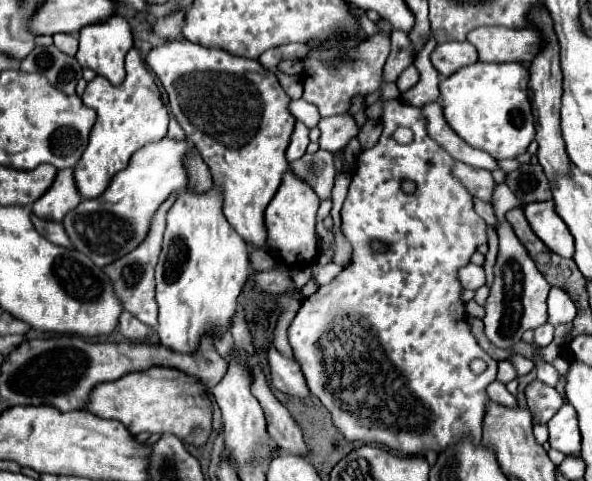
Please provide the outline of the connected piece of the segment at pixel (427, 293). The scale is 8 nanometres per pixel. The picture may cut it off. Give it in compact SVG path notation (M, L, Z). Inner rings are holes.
M393 99L393 101L383 101L381 107L381 121L383 121L383 133L379 137L379 143L375 147L371 147L369 151L363 151L361 155L357 155L357 163L355 163L355 171L351 175L351 185L349 185L349 193L347 199L343 203L341 209L341 231L345 235L345 239L351 243L351 259L349 263L343 267L343 271L327 285L319 287L311 297L307 297L305 301L301 301L301 309L295 315L295 319L289 325L289 343L293 349L293 357L295 361L301 365L301 371L307 379L309 391L327 407L327 411L333 417L333 423L337 425L337 429L351 441L367 441L367 443L379 443L385 445L389 449L395 449L399 453L405 455L425 455L425 451L433 449L433 451L443 451L451 441L461 439L463 433L471 433L473 441L479 443L481 441L481 427L483 427L483 417L489 405L489 395L487 395L487 385L493 383L497 379L497 361L491 359L475 341L471 327L467 323L467 315L465 315L465 303L461 301L461 293L463 287L457 279L457 271L461 267L465 267L465 263L469 263L471 255L477 251L479 245L487 243L487 223L473 211L473 197L469 195L469 191L461 185L461 181L457 177L453 177L453 163L455 159L451 155L445 153L445 149L429 139L429 133L425 133L425 115L419 107L413 107L409 103L403 103L401 99ZM399 127L409 127L413 131L413 141L407 145L401 145L393 139L393 129ZM403 179L413 179L417 183L417 191L413 195L407 195L401 191L401 181ZM371 241L381 241L385 243L383 251L373 253L371 249ZM473 359L483 359L487 363L487 369L481 375L475 375L469 367L469 363Z

